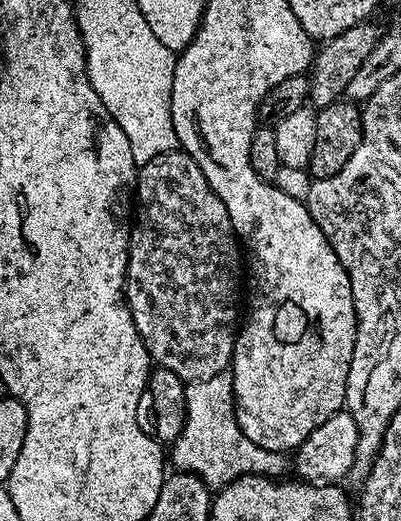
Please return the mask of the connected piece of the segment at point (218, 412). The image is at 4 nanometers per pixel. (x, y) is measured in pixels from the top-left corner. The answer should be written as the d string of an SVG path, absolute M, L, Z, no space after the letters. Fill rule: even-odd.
M230 369L209 377L209 381L197 381L186 384L187 416L185 425L179 436L169 447L169 459L175 462L174 470L188 475L197 475L208 488L218 489L232 483L243 475L266 475L268 477L283 477L289 471L289 459L282 451L266 451L261 445L253 445L245 433L241 433L241 425L237 425L235 416L235 390L233 389L233 373Z

